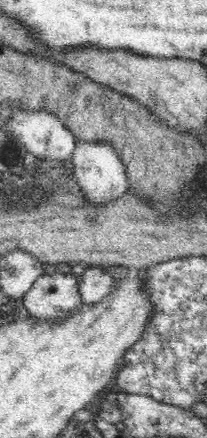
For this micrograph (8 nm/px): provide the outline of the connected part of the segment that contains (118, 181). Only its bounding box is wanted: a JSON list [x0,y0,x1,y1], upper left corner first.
[72,141,128,206]

